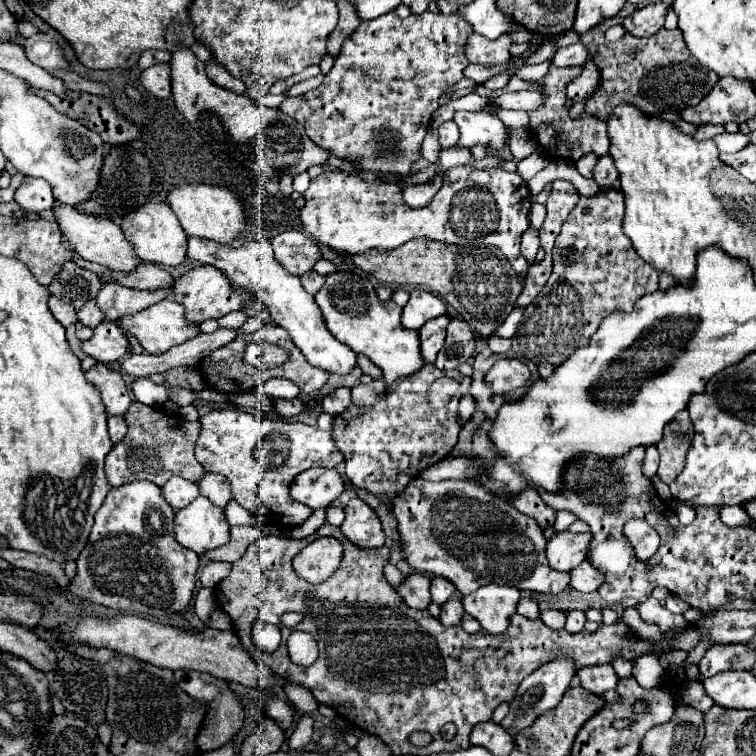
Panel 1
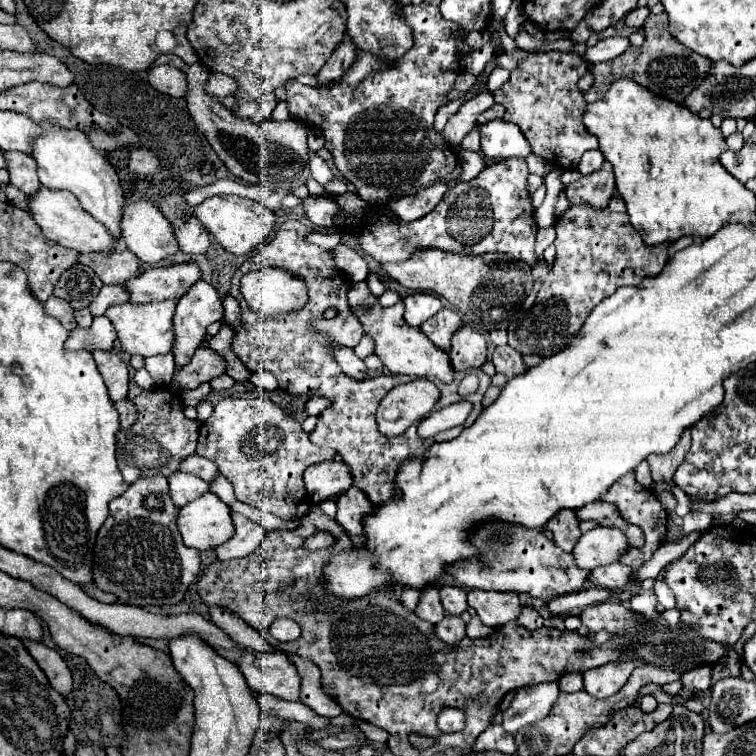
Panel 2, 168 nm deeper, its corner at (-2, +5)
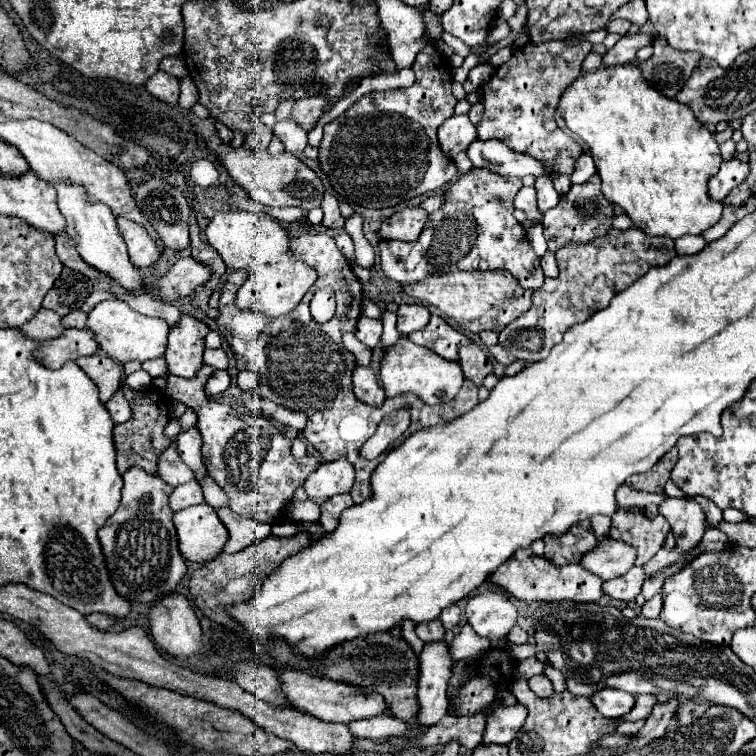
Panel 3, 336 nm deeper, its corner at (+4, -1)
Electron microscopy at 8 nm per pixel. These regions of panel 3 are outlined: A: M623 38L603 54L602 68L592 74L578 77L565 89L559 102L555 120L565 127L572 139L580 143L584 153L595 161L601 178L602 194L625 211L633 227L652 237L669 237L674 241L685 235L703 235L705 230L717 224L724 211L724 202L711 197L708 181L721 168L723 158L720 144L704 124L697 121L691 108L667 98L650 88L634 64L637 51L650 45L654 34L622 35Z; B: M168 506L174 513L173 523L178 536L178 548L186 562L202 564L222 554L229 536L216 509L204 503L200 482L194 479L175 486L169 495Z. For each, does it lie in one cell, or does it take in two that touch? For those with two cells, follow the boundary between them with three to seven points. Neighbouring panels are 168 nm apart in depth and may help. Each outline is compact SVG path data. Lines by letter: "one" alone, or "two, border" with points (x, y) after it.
A: two, border (631, 63), (617, 63), (604, 65)
B: two, border (203, 503), (189, 505), (173, 512)

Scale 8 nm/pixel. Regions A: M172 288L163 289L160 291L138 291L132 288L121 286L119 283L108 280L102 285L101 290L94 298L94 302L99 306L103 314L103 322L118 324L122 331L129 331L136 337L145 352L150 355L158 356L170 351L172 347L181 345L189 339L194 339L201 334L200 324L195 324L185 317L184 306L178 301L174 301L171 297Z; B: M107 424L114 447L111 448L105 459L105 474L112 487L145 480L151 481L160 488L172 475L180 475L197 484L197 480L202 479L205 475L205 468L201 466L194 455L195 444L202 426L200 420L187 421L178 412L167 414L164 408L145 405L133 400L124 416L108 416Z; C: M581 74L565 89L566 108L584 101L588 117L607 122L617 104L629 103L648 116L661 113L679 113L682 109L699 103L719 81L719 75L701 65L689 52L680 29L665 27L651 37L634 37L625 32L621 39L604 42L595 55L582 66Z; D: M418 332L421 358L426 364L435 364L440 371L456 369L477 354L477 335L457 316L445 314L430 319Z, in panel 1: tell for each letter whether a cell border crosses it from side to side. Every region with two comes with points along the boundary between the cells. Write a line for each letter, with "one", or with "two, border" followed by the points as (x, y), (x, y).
A: two, border (170, 297), (162, 298), (140, 311), (127, 314), (118, 323)
B: two, border (124, 416), (127, 430), (114, 446)
C: two, border (591, 60), (599, 71), (600, 82), (585, 99)
D: two, border (450, 315), (445, 328), (444, 341), (442, 347), (435, 355), (434, 363)

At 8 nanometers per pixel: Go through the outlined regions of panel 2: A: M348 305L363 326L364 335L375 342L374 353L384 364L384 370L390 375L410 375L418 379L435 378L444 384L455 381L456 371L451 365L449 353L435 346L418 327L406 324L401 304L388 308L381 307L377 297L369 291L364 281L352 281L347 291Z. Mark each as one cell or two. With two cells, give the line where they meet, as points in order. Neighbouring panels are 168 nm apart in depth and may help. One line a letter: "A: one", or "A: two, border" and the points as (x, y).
A: one

